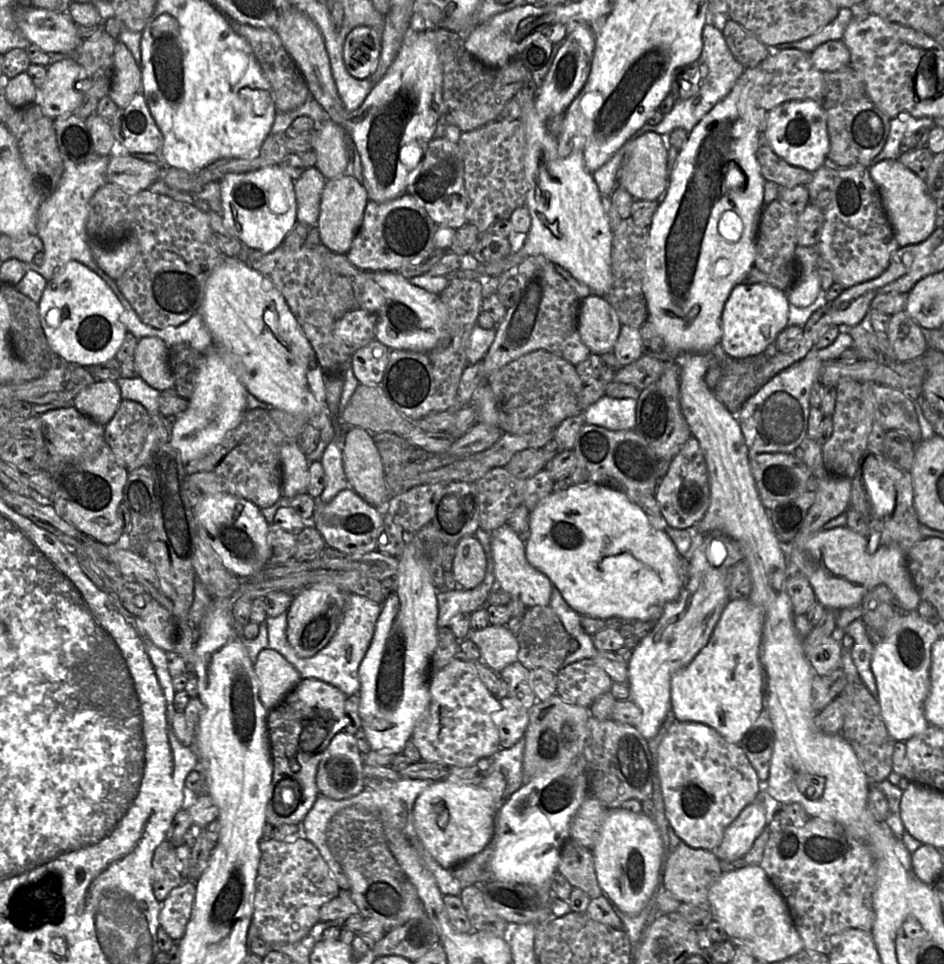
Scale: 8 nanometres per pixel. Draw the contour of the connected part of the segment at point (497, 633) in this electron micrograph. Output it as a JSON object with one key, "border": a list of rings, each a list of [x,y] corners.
{"border":[[[489,624],[483,629],[470,628],[466,638],[480,649],[483,662],[499,674],[518,660],[519,643],[506,625]]]}

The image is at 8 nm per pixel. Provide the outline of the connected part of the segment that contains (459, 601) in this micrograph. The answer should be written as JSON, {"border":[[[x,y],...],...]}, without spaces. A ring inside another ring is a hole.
{"border":[[[488,569],[482,582],[474,588],[438,590],[438,628],[449,626],[450,620],[459,613],[487,608],[488,595],[495,581],[495,570],[493,575],[492,569]]]}

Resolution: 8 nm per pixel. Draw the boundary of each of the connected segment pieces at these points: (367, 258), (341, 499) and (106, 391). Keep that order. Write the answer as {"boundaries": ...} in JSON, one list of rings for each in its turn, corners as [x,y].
{"boundaries":[[[[409,194],[382,203],[369,200],[361,226],[345,256],[363,271],[397,271],[404,265],[419,262],[435,250],[433,239],[437,228],[426,210]]],[[[347,488],[340,491],[329,503],[317,502],[309,523],[321,534],[329,548],[345,554],[363,554],[377,550],[377,540],[383,530],[383,515],[382,510],[366,502],[352,488]]],[[[97,380],[81,390],[72,401],[78,410],[105,426],[114,416],[122,397],[116,381]]]]}

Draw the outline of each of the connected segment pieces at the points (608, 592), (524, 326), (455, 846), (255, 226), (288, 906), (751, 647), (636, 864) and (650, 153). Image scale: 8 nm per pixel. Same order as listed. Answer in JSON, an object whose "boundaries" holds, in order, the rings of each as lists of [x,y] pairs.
{"boundaries":[[[[573,484],[565,491],[552,492],[543,498],[530,511],[530,534],[525,541],[525,551],[530,564],[548,576],[565,601],[581,615],[657,622],[664,605],[673,601],[682,588],[678,574],[681,556],[670,537],[655,529],[643,509],[624,492],[603,484]]],[[[541,254],[527,256],[517,265],[515,275],[520,294],[496,326],[495,339],[482,360],[484,382],[511,361],[535,350],[549,351],[573,365],[579,364],[591,353],[578,331],[580,299],[555,270],[554,263]]],[[[441,779],[433,781],[417,797],[413,823],[418,838],[435,861],[451,869],[489,847],[494,835],[495,802],[480,784]]],[[[280,165],[227,173],[219,180],[219,185],[224,226],[247,249],[275,250],[297,223],[294,180]]],[[[303,835],[278,841],[263,838],[259,843],[260,861],[255,879],[254,912],[248,936],[259,937],[267,944],[292,944],[304,938],[319,921],[319,910],[338,895],[339,887],[317,848]]],[[[748,598],[730,599],[712,633],[697,655],[671,678],[671,712],[677,721],[704,724],[730,743],[740,744],[742,738],[765,708],[764,674],[760,646],[765,615],[762,608]]],[[[608,809],[592,854],[598,884],[619,912],[637,915],[662,885],[663,841],[655,822],[643,813]]],[[[646,132],[628,141],[618,175],[619,186],[626,189],[634,198],[655,200],[668,185],[667,149],[662,136],[655,132]]]]}

